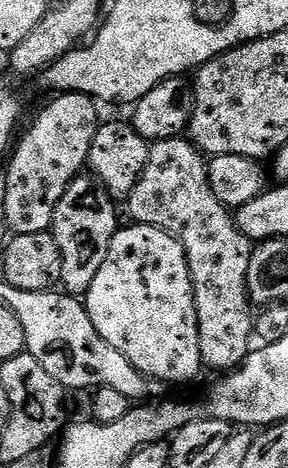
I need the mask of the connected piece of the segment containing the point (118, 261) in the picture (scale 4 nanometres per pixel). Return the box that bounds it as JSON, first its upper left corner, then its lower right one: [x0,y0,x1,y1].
[84,223,204,383]

